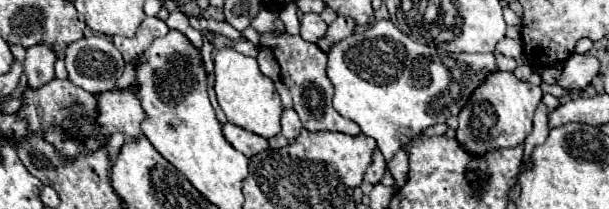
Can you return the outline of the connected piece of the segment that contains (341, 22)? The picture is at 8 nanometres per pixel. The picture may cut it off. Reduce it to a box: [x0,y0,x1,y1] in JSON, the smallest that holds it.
[317,16,357,52]

